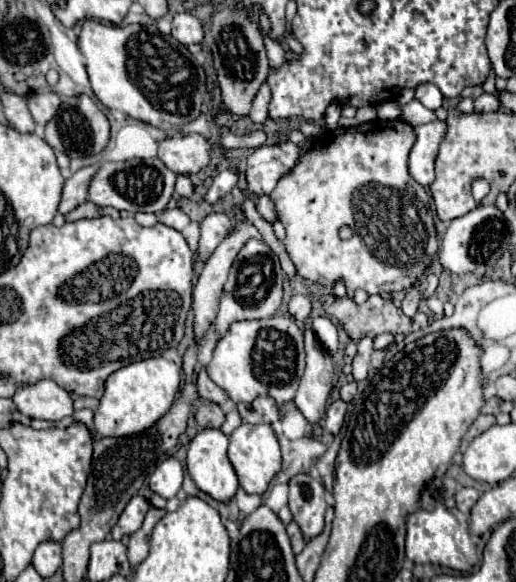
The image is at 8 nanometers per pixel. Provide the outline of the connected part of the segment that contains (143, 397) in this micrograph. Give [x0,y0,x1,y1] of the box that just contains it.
[94,357,180,437]

